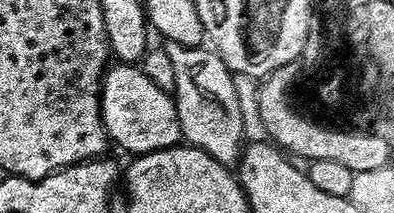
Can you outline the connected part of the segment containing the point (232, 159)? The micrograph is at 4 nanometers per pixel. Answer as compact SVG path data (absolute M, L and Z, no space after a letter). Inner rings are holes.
M210 47L201 51L174 51L170 53L170 58L176 71L176 104L183 138L212 155L216 163L227 167L237 166L244 148L244 134L234 78L229 67Z

